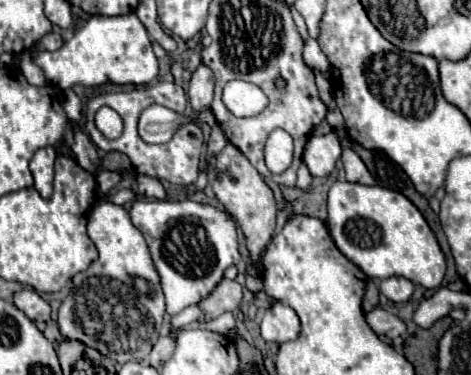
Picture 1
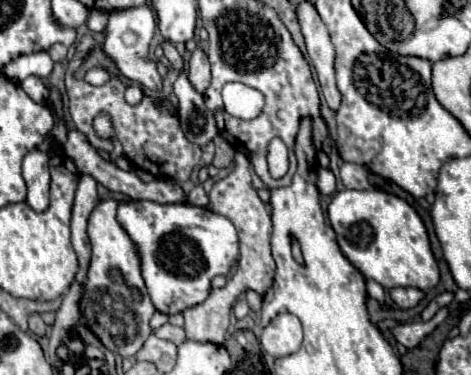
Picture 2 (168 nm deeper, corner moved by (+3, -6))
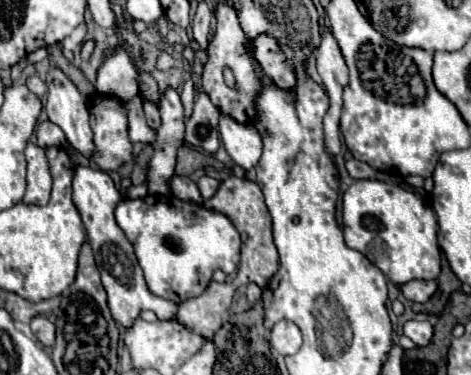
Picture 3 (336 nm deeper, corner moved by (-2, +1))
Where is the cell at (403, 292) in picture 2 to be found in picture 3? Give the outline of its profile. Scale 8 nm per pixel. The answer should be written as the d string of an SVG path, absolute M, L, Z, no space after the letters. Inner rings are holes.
M410 280L402 286L402 294L412 302L428 302L430 296L436 292L436 282L428 280Z

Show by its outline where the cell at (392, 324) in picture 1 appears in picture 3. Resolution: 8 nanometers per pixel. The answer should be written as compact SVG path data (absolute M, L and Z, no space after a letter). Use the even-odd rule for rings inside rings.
M408 320L404 324L404 336L408 336L416 346L426 346L432 338L432 324L428 320Z

